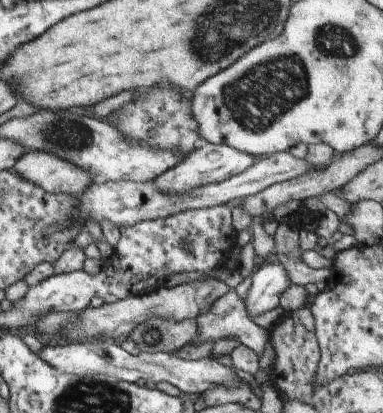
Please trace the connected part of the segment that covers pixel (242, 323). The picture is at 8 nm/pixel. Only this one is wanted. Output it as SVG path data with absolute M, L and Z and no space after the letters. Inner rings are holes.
M235 289L225 292L212 306L197 319L198 332L191 343L217 340L232 335L259 357L268 341L269 330L251 322L246 314L244 301Z

